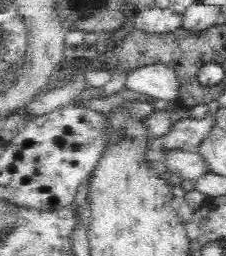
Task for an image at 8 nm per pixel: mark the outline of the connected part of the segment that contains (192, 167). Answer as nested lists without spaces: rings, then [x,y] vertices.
[[[165,150],[163,153],[163,166],[169,174],[178,174],[184,180],[194,181],[196,177],[208,172],[208,167],[199,155],[193,150]]]

